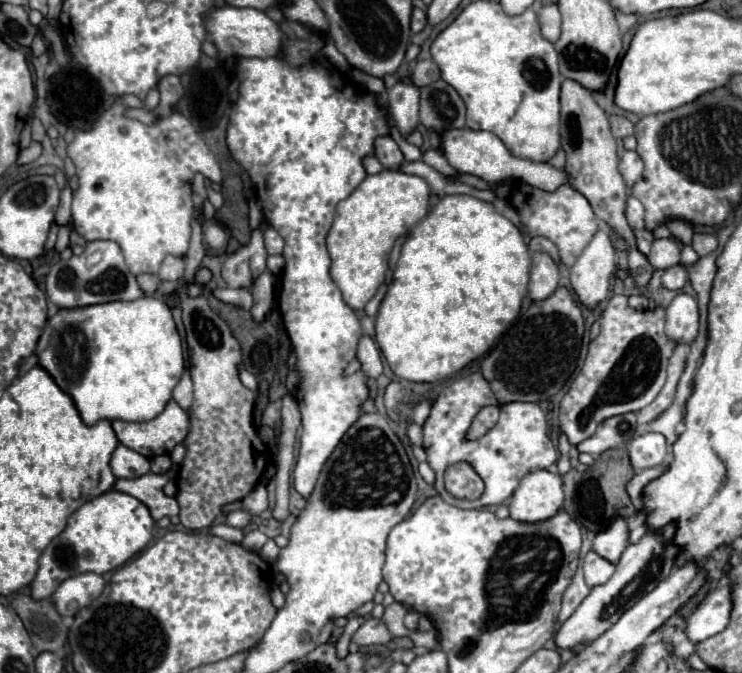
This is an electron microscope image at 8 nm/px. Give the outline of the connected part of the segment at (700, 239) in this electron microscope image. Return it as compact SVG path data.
M694 234L692 240L692 248L700 254L700 256L708 256L710 252L714 252L718 248L718 240L712 234Z

